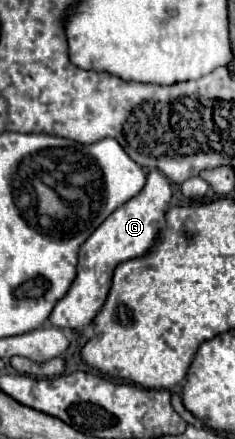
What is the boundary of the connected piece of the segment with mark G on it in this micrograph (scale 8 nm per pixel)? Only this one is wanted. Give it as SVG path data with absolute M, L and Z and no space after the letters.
M154 170L148 174L148 180L146 180L146 186L142 188L142 192L136 194L134 198L130 198L120 208L116 208L90 234L90 238L80 248L76 278L74 278L72 286L68 288L68 292L64 294L64 298L60 298L56 302L56 306L48 318L54 326L82 332L86 326L90 326L94 322L96 314L102 310L102 306L108 298L114 268L120 262L126 262L130 258L138 258L152 248L158 230L162 230L162 226L166 224L164 212L166 212L166 204L170 202L170 196L172 196L172 190L170 190L168 178L162 172Z

